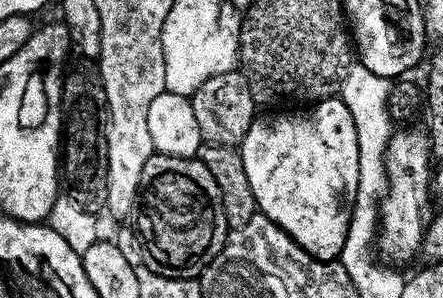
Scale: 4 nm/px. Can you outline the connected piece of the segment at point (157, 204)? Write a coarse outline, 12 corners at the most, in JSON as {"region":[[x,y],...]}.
{"region":[[154,152],[135,218],[146,264],[199,279],[230,235],[195,156]]}

